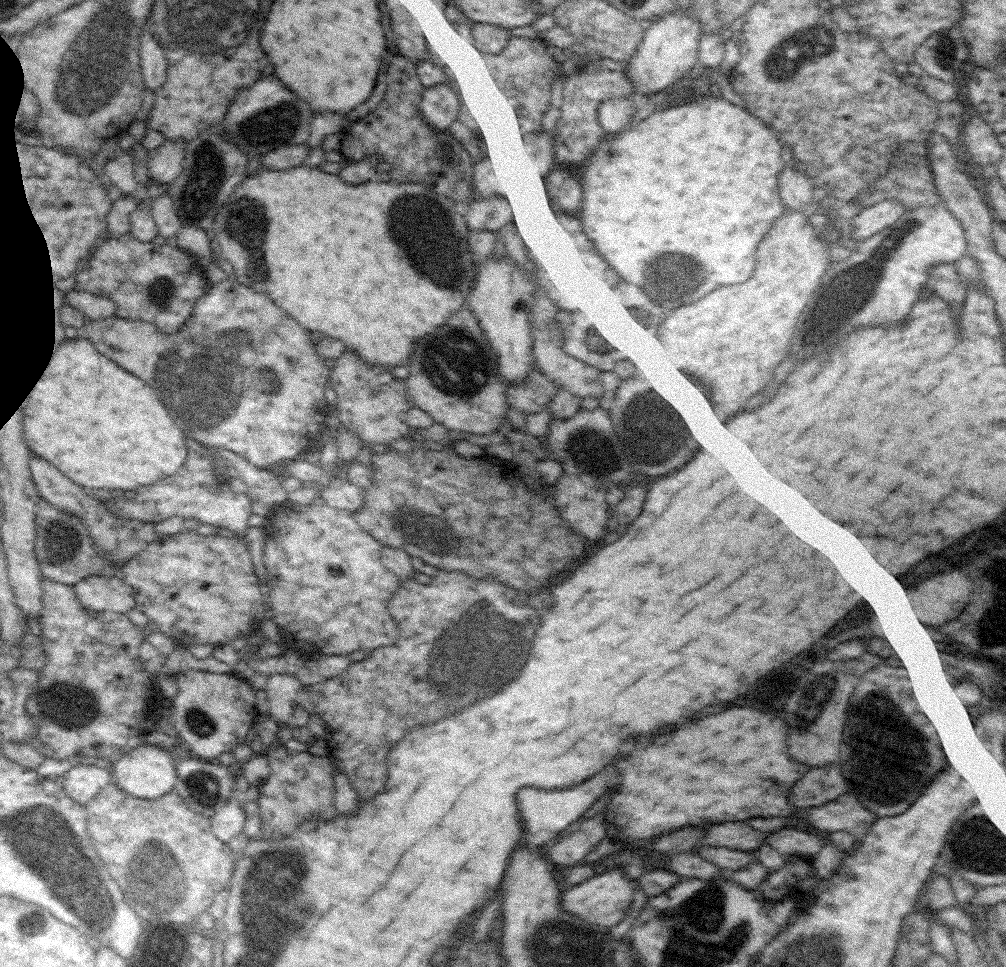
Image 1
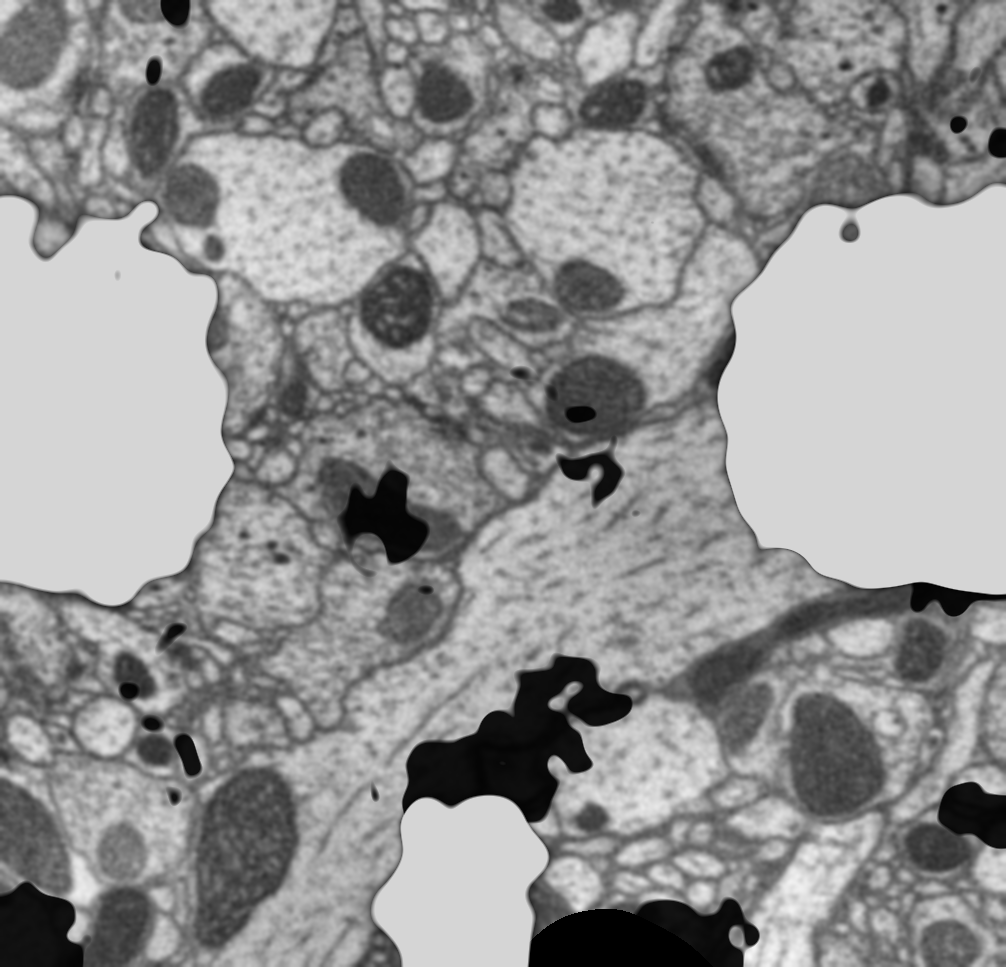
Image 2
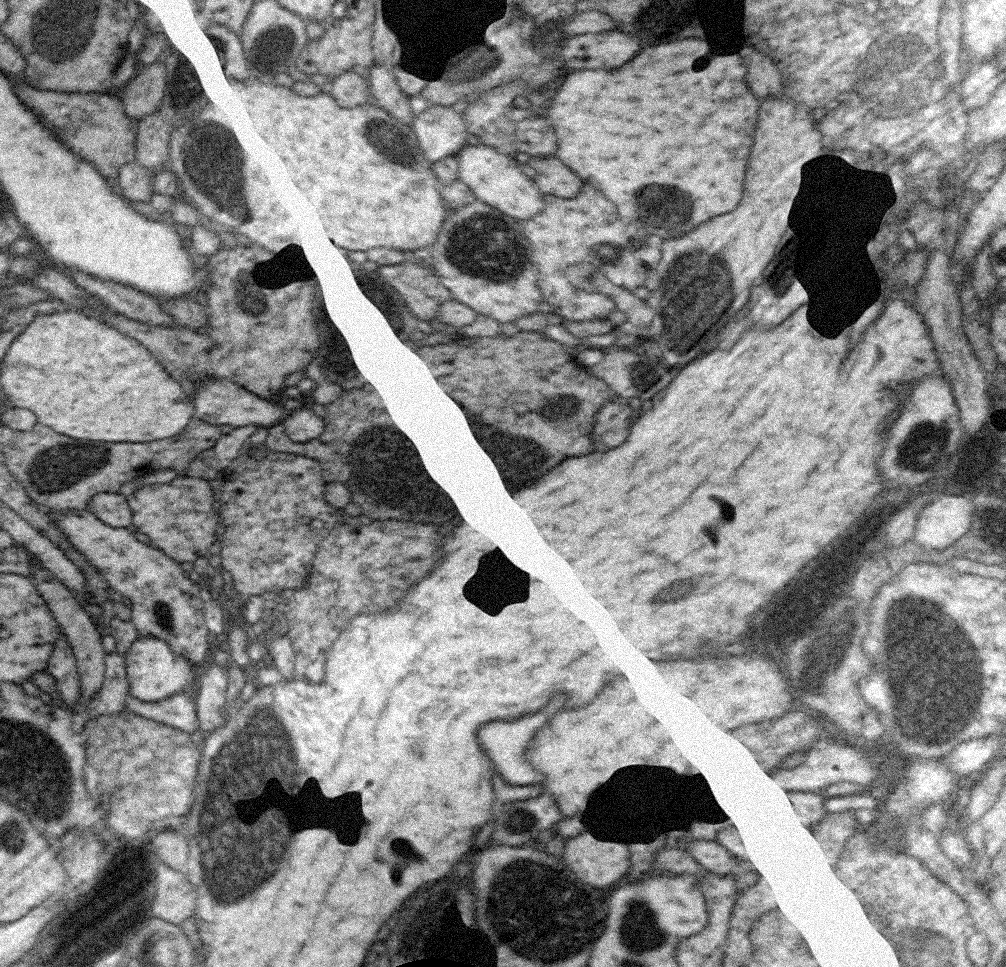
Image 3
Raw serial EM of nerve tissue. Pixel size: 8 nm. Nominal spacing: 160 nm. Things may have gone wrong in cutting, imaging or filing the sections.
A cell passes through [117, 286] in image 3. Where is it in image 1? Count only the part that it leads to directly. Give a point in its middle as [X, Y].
[95, 308]

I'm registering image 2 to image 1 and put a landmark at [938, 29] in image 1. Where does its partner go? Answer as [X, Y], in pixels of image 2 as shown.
[873, 59]

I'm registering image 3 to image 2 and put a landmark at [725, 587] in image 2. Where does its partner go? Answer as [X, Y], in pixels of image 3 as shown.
[797, 501]

